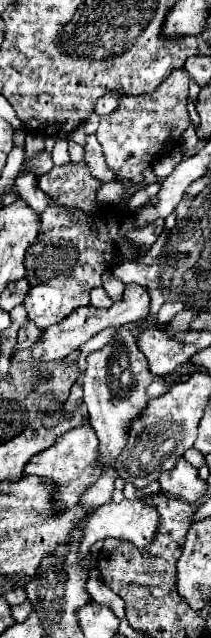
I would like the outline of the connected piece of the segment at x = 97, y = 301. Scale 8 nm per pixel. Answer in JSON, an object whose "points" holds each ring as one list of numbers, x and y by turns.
{"points":[[93,288,91,290,91,302,89,304,95,306,95,308,105,308,105,306,111,306,113,300,105,294,103,288]]}

